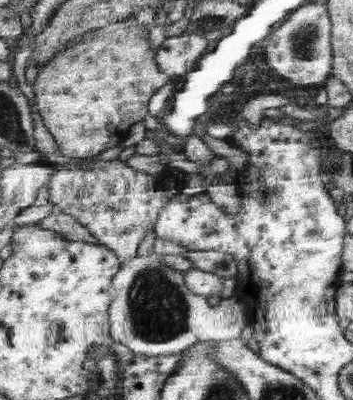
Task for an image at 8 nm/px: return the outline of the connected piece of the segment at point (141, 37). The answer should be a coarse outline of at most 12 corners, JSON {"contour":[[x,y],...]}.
{"contour":[[134,17],[89,31],[33,89],[61,154],[89,161],[171,78]]}

